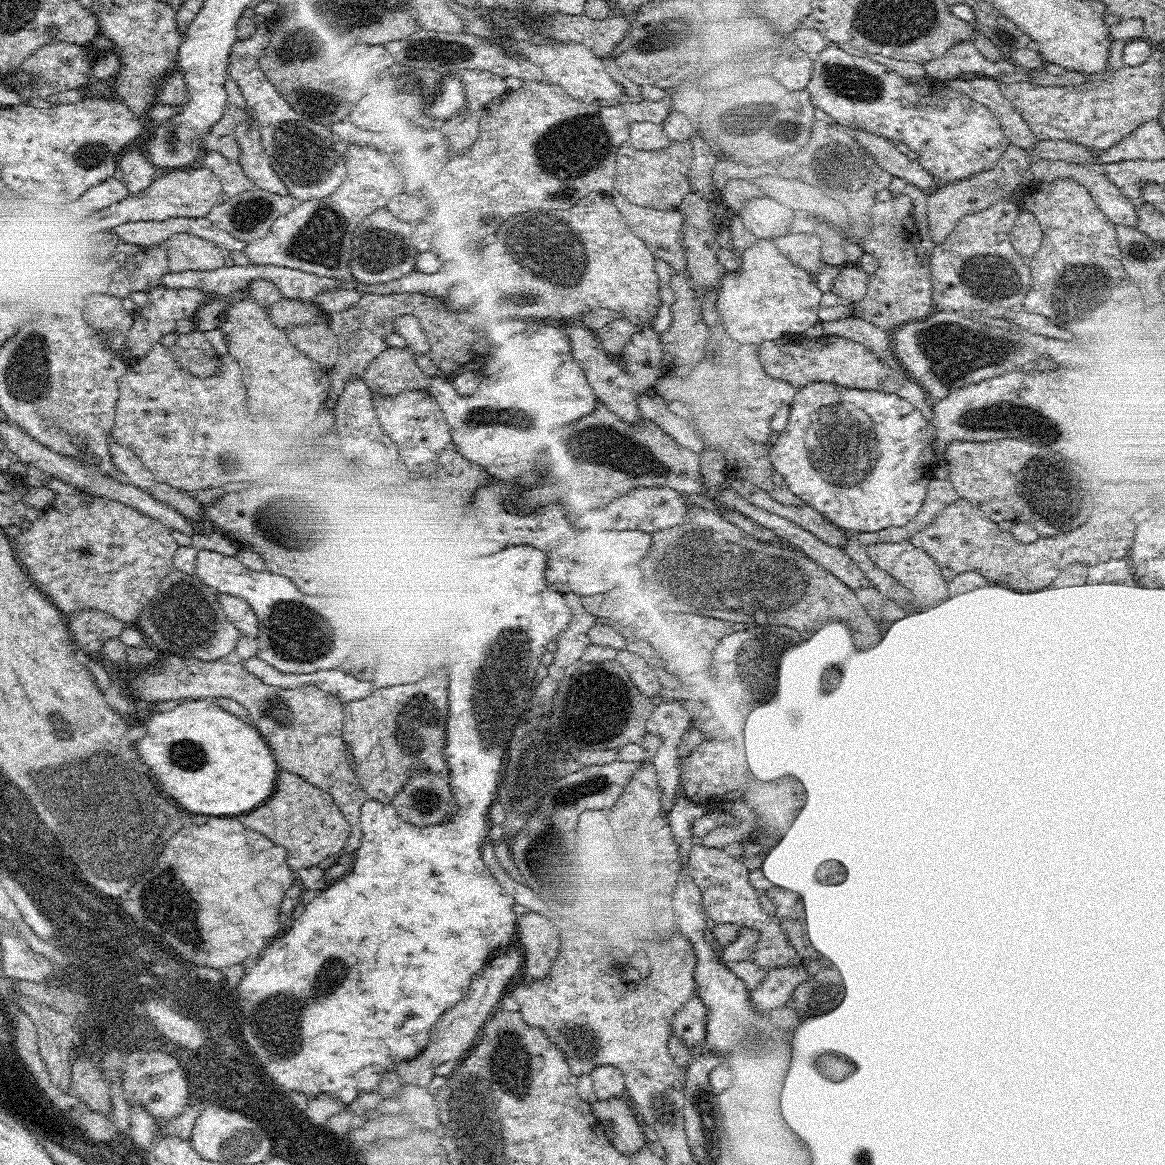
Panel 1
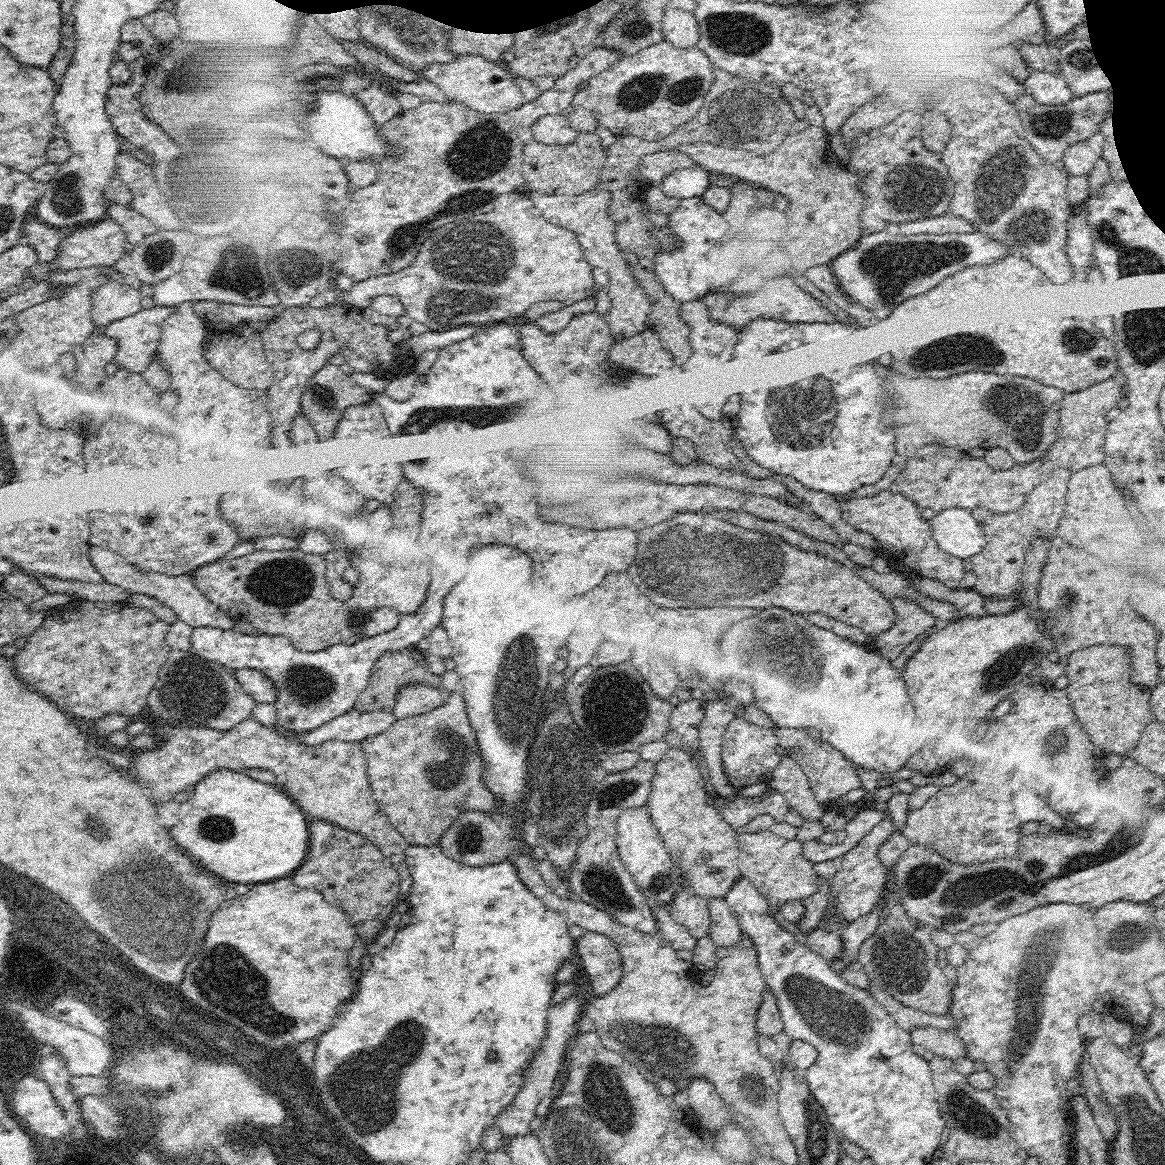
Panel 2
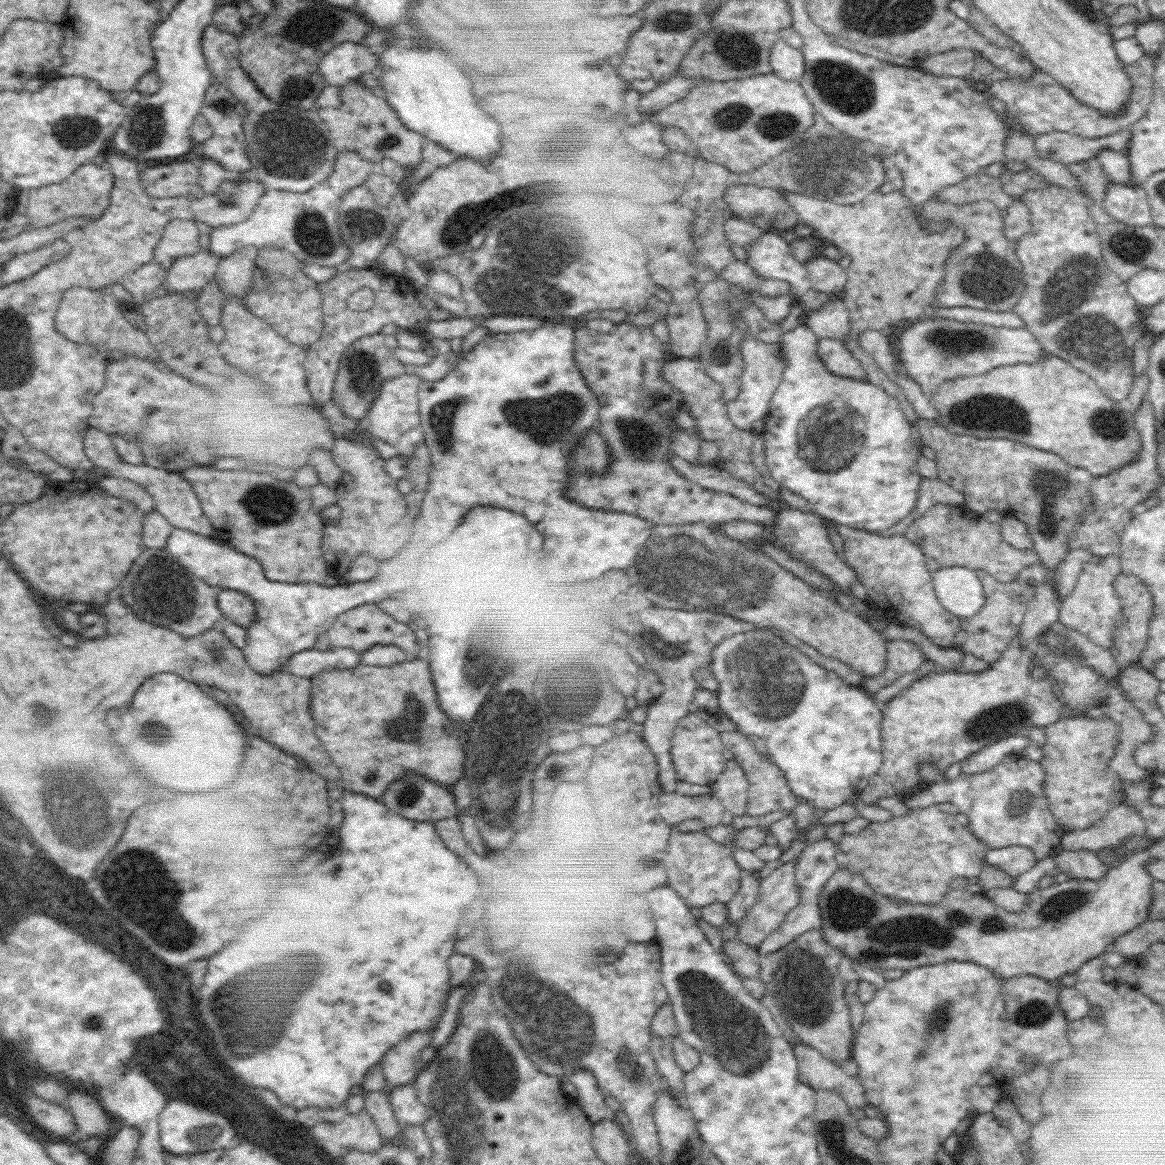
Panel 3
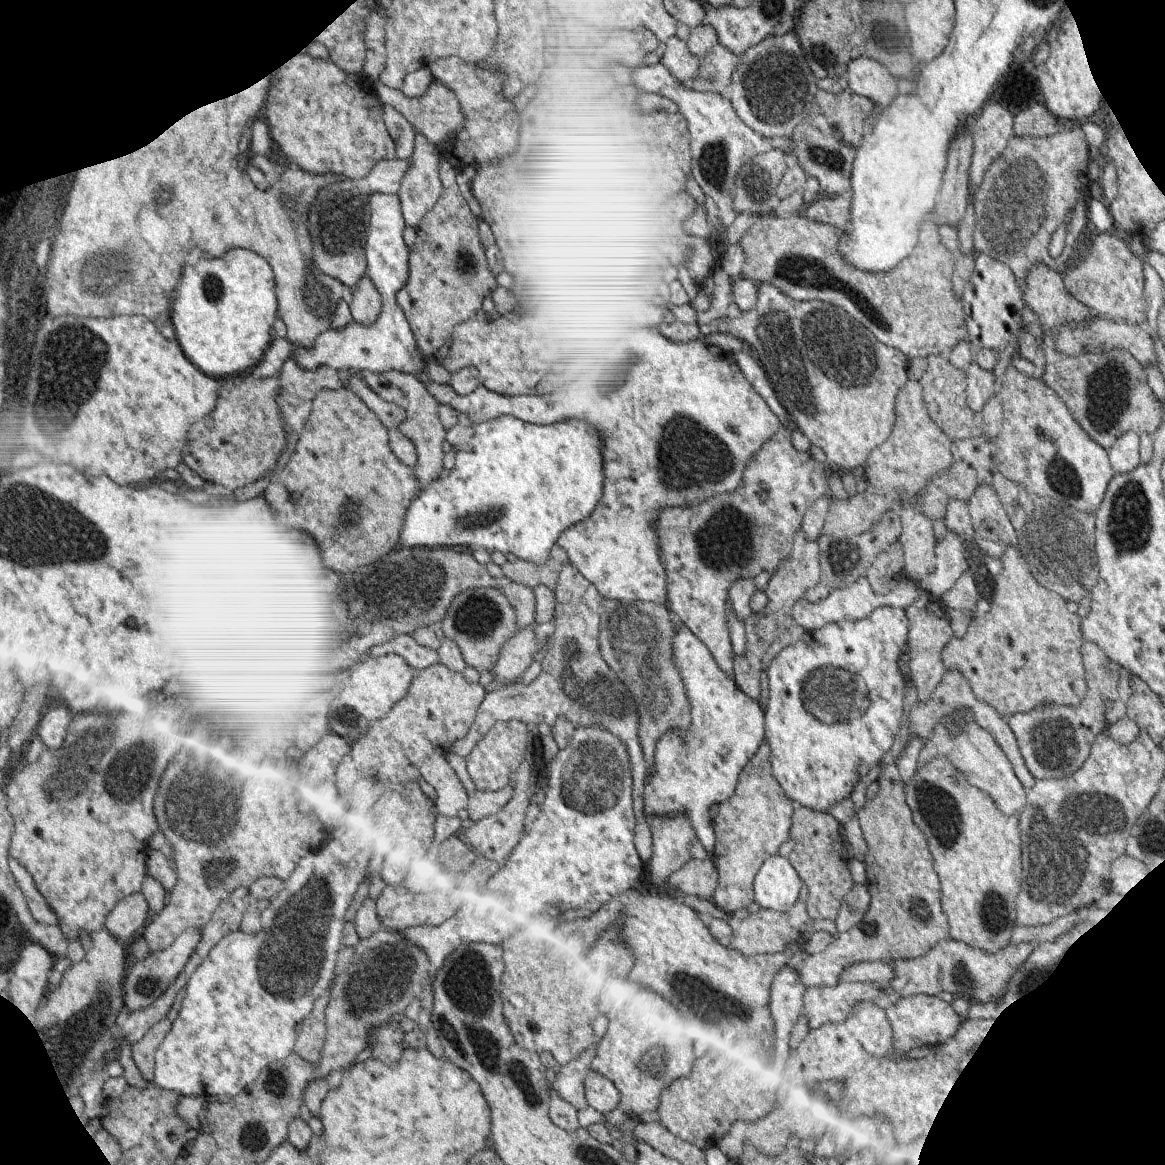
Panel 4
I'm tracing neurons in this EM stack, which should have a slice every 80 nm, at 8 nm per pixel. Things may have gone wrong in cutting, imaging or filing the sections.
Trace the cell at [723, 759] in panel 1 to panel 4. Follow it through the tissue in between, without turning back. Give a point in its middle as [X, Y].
[494, 759]

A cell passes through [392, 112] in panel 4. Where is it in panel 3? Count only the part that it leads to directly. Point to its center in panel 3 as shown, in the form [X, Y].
[116, 487]

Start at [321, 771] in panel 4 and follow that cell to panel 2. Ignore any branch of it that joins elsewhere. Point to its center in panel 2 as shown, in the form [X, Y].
[691, 912]

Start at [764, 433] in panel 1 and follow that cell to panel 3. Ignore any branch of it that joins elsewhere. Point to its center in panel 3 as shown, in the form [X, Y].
[762, 369]

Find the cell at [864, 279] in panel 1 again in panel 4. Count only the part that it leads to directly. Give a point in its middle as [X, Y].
[962, 594]

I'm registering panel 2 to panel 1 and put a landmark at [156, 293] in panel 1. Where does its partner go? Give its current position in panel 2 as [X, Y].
[91, 352]

